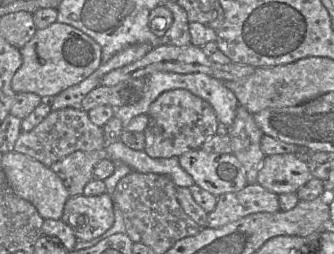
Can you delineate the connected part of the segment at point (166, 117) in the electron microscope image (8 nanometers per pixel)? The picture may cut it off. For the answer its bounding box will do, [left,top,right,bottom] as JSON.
[144,89,218,158]

